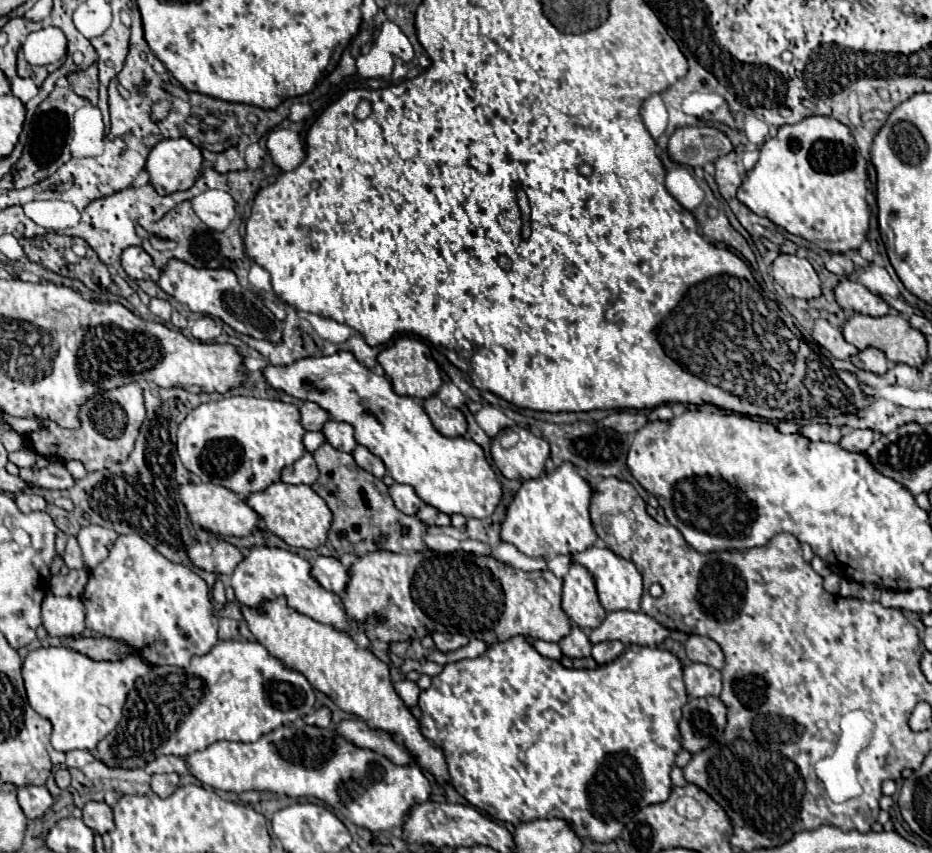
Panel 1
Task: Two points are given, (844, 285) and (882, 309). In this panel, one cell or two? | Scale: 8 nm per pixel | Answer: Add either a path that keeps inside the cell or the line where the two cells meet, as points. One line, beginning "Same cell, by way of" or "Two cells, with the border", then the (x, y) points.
Same cell, by way of (872, 302), (878, 309)

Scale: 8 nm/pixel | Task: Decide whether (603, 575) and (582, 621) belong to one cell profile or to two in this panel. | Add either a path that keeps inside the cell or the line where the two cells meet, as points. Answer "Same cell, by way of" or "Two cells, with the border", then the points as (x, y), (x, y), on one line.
Two cells, with the border (572, 562), (586, 567), (592, 574), (600, 605), (602, 605), (607, 613)

